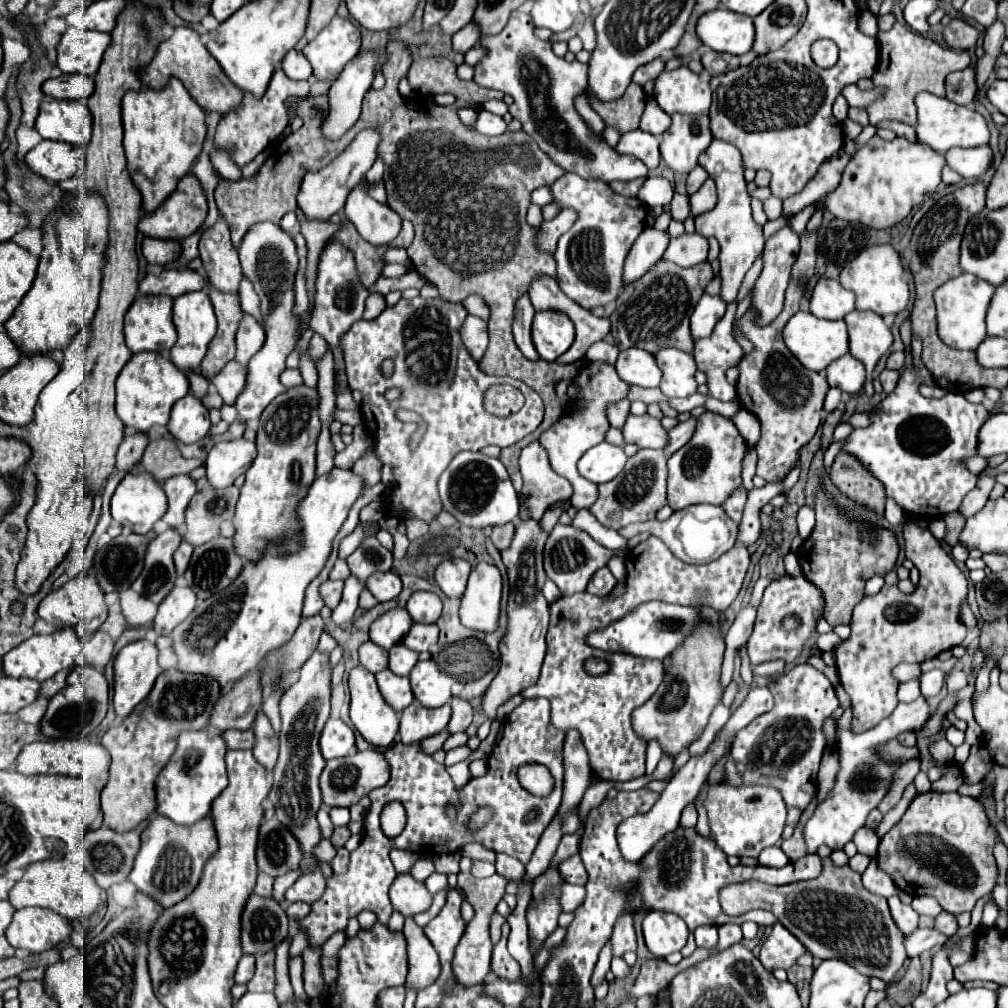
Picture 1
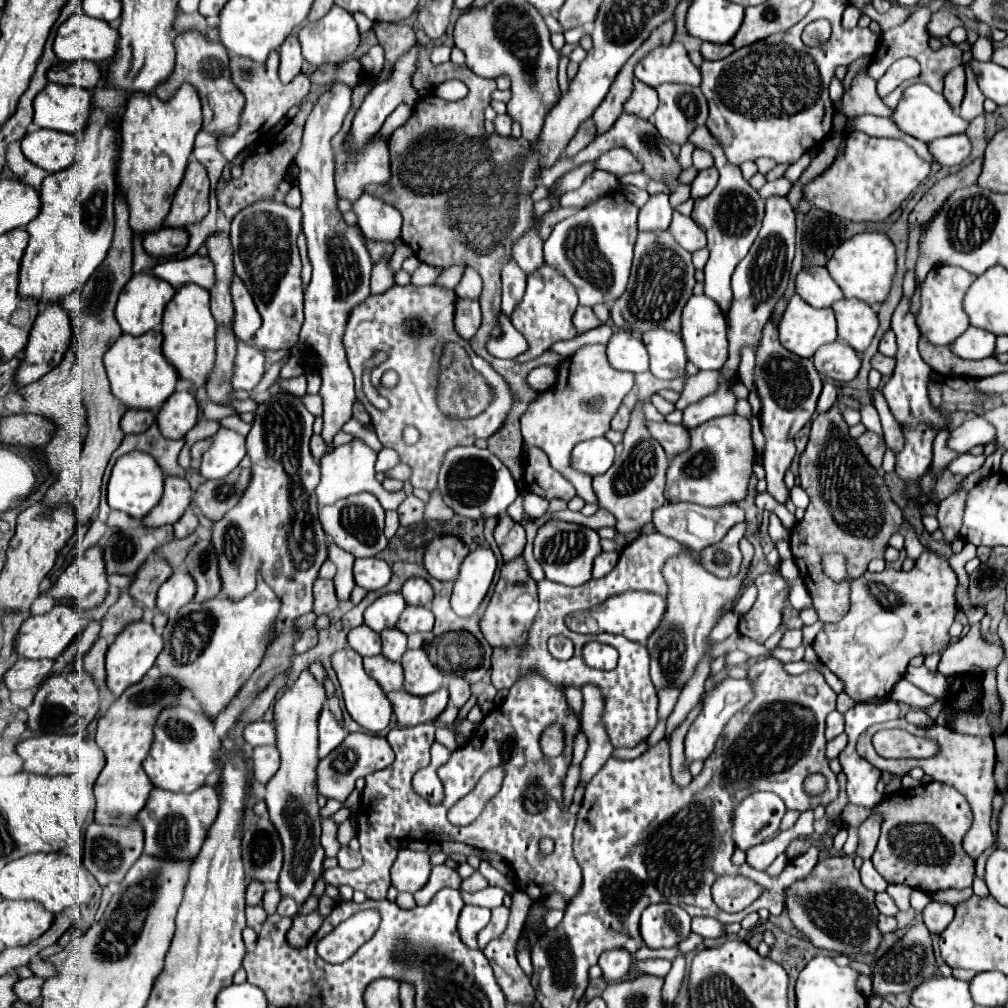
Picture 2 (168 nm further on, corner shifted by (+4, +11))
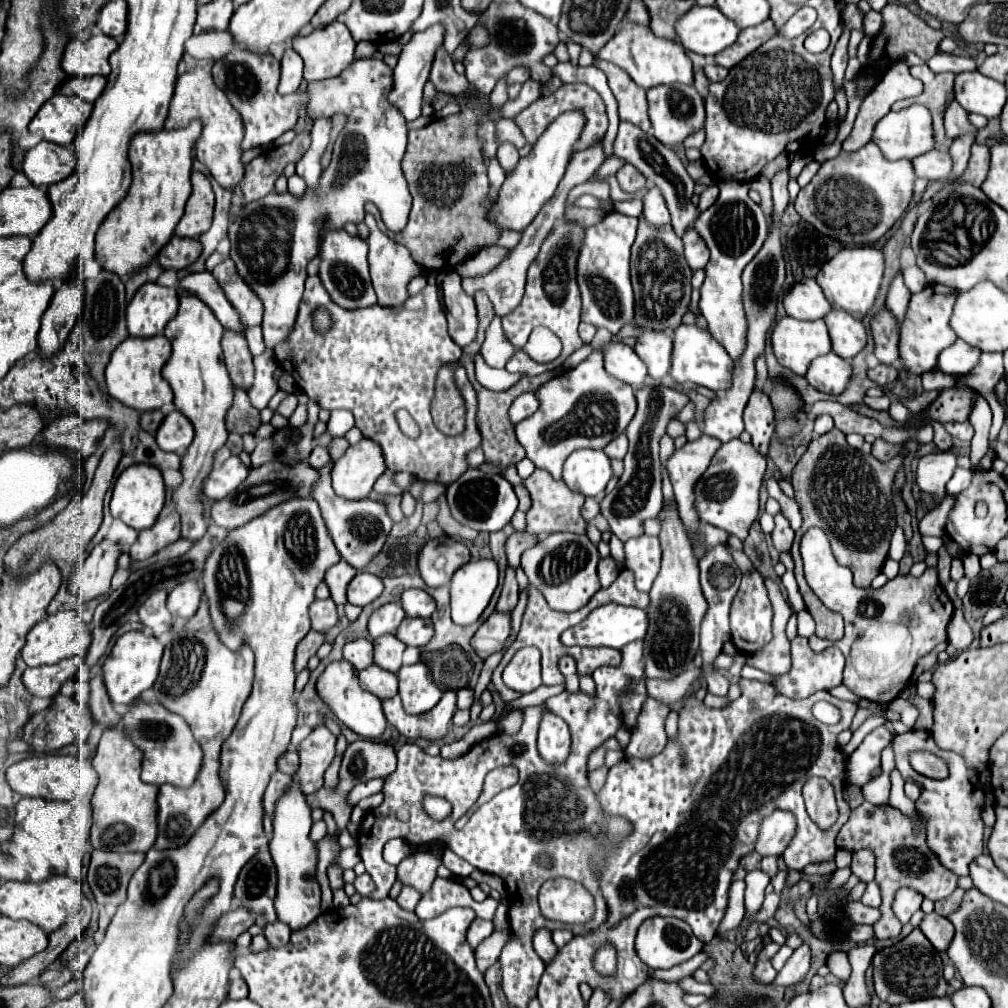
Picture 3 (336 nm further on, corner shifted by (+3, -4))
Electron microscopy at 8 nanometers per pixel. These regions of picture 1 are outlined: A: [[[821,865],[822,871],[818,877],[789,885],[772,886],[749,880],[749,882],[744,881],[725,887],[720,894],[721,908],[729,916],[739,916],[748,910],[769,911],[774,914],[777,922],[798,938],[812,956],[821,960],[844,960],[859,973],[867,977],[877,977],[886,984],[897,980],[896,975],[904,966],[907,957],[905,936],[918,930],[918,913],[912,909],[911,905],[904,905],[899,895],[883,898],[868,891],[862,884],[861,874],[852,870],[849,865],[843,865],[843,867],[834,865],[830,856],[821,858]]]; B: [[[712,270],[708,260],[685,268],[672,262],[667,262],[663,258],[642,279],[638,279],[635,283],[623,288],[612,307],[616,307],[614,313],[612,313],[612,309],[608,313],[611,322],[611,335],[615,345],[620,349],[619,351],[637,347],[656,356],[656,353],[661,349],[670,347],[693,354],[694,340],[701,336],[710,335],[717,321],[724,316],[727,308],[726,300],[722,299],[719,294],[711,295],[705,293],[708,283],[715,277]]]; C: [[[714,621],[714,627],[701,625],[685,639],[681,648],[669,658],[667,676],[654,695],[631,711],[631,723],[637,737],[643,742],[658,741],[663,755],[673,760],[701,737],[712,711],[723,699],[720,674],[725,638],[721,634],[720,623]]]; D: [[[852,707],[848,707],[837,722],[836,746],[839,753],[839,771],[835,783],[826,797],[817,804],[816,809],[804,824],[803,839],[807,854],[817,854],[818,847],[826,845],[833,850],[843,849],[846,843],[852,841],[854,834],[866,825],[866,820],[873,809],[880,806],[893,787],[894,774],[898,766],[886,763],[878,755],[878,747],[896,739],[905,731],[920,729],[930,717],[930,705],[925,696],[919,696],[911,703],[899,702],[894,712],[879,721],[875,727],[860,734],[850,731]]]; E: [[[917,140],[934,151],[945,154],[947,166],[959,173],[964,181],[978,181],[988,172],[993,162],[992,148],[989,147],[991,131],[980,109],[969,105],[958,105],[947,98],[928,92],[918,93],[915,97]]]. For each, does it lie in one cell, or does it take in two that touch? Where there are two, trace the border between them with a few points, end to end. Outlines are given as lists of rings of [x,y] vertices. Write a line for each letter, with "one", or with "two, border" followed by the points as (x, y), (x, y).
A: two, border (887, 898), (886, 901), (891, 918), (904, 936)
B: two, border (704, 291), (695, 302), (693, 311), (689, 316), (688, 323), (693, 340)
C: one
D: one
E: two, border (988, 146), (980, 145), (965, 148), (956, 146), (944, 153)

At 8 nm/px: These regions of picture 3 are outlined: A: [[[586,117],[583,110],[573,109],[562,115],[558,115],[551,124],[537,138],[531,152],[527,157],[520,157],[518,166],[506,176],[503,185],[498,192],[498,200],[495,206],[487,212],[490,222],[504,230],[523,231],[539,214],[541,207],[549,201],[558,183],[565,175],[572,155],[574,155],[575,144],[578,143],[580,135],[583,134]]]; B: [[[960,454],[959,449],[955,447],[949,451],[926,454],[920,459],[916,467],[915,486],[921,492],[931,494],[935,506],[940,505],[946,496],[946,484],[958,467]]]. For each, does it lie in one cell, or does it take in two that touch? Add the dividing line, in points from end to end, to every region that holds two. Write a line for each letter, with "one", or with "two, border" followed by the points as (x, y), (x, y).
A: one
B: one

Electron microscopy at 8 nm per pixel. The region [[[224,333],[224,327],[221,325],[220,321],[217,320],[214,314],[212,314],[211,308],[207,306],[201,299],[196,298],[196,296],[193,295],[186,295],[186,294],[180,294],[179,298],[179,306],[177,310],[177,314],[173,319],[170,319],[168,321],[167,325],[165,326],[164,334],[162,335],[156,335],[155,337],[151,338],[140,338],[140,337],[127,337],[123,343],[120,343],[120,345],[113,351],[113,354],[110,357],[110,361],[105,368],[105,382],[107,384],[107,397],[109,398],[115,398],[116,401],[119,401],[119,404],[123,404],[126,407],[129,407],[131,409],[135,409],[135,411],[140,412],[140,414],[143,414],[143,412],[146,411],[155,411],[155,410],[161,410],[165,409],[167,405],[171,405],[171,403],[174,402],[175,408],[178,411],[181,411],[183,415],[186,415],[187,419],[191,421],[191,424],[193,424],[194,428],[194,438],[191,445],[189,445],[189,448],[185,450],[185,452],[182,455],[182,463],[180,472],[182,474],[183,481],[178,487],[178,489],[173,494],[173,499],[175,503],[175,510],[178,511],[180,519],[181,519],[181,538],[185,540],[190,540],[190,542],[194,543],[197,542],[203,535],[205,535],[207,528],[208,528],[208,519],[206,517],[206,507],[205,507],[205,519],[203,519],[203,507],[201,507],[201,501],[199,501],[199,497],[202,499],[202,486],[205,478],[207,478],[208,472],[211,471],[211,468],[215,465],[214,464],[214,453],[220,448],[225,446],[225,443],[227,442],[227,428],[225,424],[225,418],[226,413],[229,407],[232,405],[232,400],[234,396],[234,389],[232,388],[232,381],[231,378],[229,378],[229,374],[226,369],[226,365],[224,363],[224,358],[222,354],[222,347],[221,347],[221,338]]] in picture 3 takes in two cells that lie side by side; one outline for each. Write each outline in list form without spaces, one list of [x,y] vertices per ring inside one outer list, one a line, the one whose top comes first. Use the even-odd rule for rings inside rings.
[[[180,294],[179,298],[179,306],[177,310],[177,314],[173,319],[170,319],[168,321],[167,325],[165,326],[164,334],[168,336],[171,340],[171,345],[172,345],[172,350],[171,350],[171,356],[169,356],[169,360],[165,363],[165,365],[162,368],[162,377],[169,383],[171,386],[173,396],[174,396],[174,404],[175,408],[178,411],[181,411],[183,415],[186,415],[187,419],[191,421],[191,424],[193,424],[194,428],[194,438],[193,442],[191,445],[189,445],[189,448],[185,450],[185,452],[182,455],[182,463],[181,463],[181,468],[180,472],[182,474],[183,481],[178,487],[178,489],[174,492],[173,494],[173,499],[175,503],[175,510],[178,511],[180,519],[181,519],[181,538],[185,540],[190,540],[190,542],[194,543],[197,542],[203,535],[205,535],[207,528],[208,528],[208,519],[206,517],[206,507],[205,507],[205,519],[203,519],[203,507],[201,507],[201,501],[199,501],[199,497],[202,499],[203,494],[202,494],[202,486],[205,478],[207,478],[208,472],[211,471],[211,468],[215,465],[214,464],[214,453],[220,448],[225,446],[225,443],[227,442],[227,428],[225,424],[225,418],[226,418],[226,413],[229,407],[232,405],[232,400],[234,396],[234,389],[232,388],[232,381],[231,378],[229,378],[229,374],[226,369],[226,365],[224,363],[224,358],[222,354],[222,347],[221,347],[221,338],[224,333],[224,327],[221,325],[220,321],[217,320],[214,314],[212,314],[211,308],[207,306],[201,299],[196,298],[196,296],[193,295],[186,295],[186,294]]]
[[[166,334],[151,338],[127,337],[113,351],[105,368],[107,397],[115,398],[119,404],[143,412],[165,409],[174,402],[171,386],[162,377],[162,368],[171,356],[171,340]]]

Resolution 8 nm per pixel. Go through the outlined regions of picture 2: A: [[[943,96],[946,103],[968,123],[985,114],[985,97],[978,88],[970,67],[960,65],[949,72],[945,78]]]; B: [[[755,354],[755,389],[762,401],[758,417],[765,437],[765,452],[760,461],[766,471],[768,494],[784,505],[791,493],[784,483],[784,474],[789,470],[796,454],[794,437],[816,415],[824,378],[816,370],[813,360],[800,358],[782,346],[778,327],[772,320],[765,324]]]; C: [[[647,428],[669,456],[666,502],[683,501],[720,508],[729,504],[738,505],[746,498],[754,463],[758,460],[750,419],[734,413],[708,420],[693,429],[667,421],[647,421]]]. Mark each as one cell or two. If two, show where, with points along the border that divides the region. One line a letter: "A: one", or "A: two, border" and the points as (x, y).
A: two, border (966, 66), (964, 68), (964, 94), (958, 111)
B: one
C: two, border (690, 429), (690, 443), (688, 447), (669, 459)

